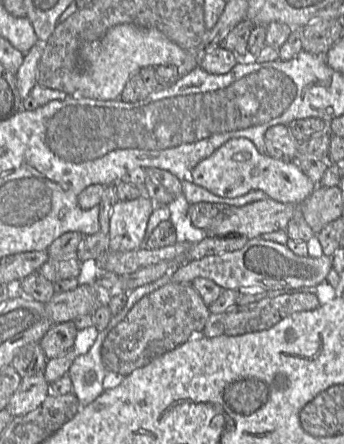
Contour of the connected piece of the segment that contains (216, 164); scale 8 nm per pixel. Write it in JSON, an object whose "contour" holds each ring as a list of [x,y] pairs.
{"contour":[[[235,138],[224,143],[193,168],[189,180],[220,197],[235,198],[261,190],[273,200],[294,205],[302,203],[318,186],[294,161],[282,161],[262,154],[247,138]]]}

